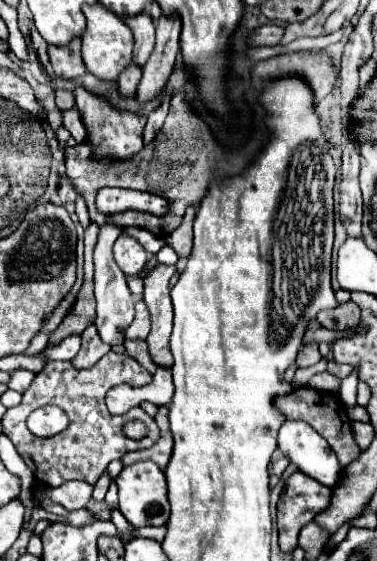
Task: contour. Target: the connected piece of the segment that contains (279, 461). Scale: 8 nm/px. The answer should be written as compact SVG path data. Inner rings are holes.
M275 449L273 457L271 457L271 463L269 463L269 475L281 477L281 473L287 469L287 465L289 465L289 459L285 459L285 455L281 455L281 451Z

